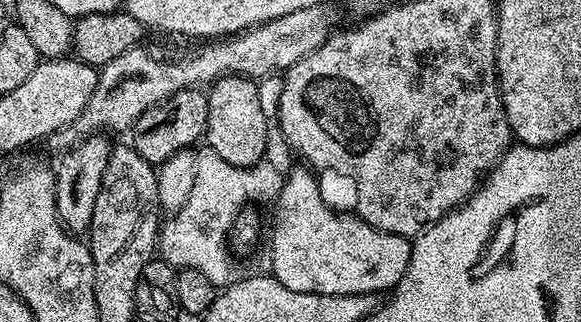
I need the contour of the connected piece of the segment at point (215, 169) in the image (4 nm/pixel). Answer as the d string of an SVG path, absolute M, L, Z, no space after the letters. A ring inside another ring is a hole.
M208 146L196 149L195 186L187 202L160 225L157 237L157 252L178 270L190 268L200 270L214 288L222 290L243 276L237 265L238 257L231 251L227 241L229 230L237 220L237 215L246 207L248 200L276 201L283 172L270 162L254 164L251 168L236 168L224 158L219 158L215 150Z

